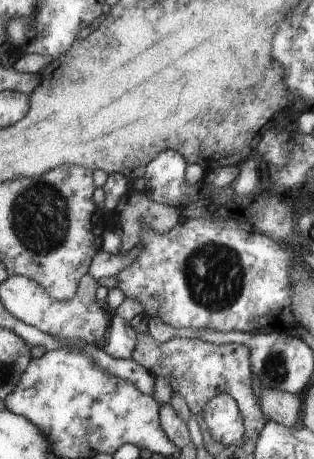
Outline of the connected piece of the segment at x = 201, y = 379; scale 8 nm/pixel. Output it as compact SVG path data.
M138 331L137 346L131 356L138 364L147 368L155 376L168 379L173 392L181 394L191 410L192 416L202 424L204 422L203 409L216 395L224 393L234 397L244 416L244 440L258 440L258 432L263 430L264 422L260 412L258 400L252 392L252 372L250 372L251 352L248 347L228 343L215 345L200 339L175 337L169 341L156 344L150 334Z

